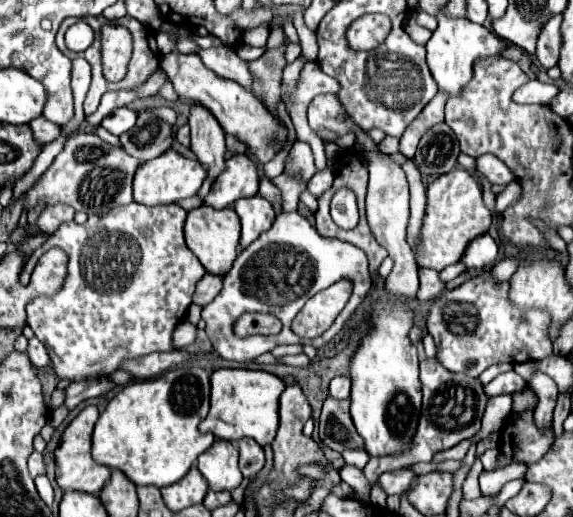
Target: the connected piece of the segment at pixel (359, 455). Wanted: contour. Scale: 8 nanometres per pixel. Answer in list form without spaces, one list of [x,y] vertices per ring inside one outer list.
[[[344,450],[342,456],[344,456],[346,464],[352,464],[352,466],[356,466],[356,468],[360,468],[360,470],[364,470],[366,462],[370,460],[370,456],[368,456],[364,450]]]

